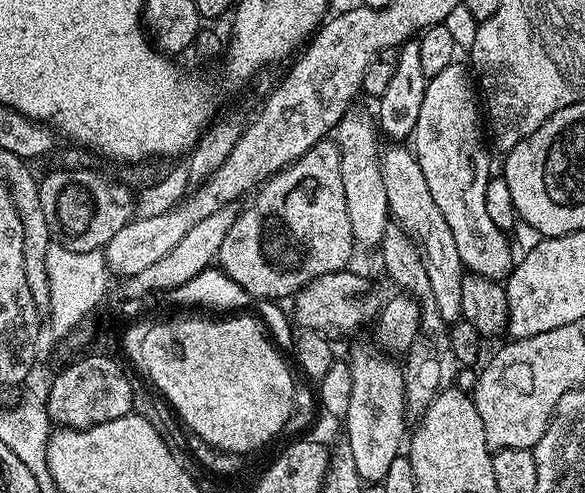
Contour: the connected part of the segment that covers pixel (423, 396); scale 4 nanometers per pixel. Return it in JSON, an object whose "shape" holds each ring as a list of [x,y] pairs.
{"shape":[[[389,223],[378,245],[378,253],[384,259],[384,272],[397,284],[401,293],[407,294],[420,304],[420,321],[418,334],[414,334],[414,342],[410,342],[408,351],[403,353],[402,367],[404,369],[404,402],[416,414],[423,413],[433,398],[444,389],[453,387],[458,371],[454,358],[454,350],[450,346],[450,324],[438,314],[438,306],[434,302],[434,294],[430,290],[430,278],[426,275],[424,257],[416,247],[416,241],[400,227]]]}

